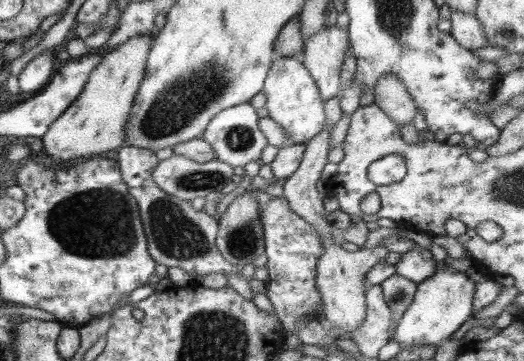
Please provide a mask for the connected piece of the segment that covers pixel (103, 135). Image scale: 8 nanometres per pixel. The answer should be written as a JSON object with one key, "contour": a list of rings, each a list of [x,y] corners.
{"contour":[[[151,33],[133,36],[125,44],[102,55],[100,63],[84,84],[82,93],[60,115],[42,136],[43,152],[52,156],[52,164],[58,167],[96,156],[104,156],[108,150],[116,150],[126,140],[126,120],[130,118],[130,108],[134,96],[144,80],[147,56],[154,38]]]}

